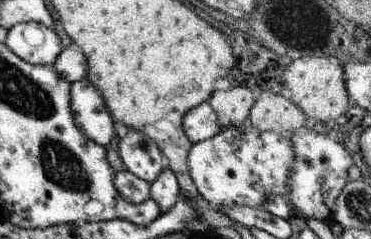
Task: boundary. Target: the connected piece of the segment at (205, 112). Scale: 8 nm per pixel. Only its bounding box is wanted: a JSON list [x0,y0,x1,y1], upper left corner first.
[181,102,221,144]

